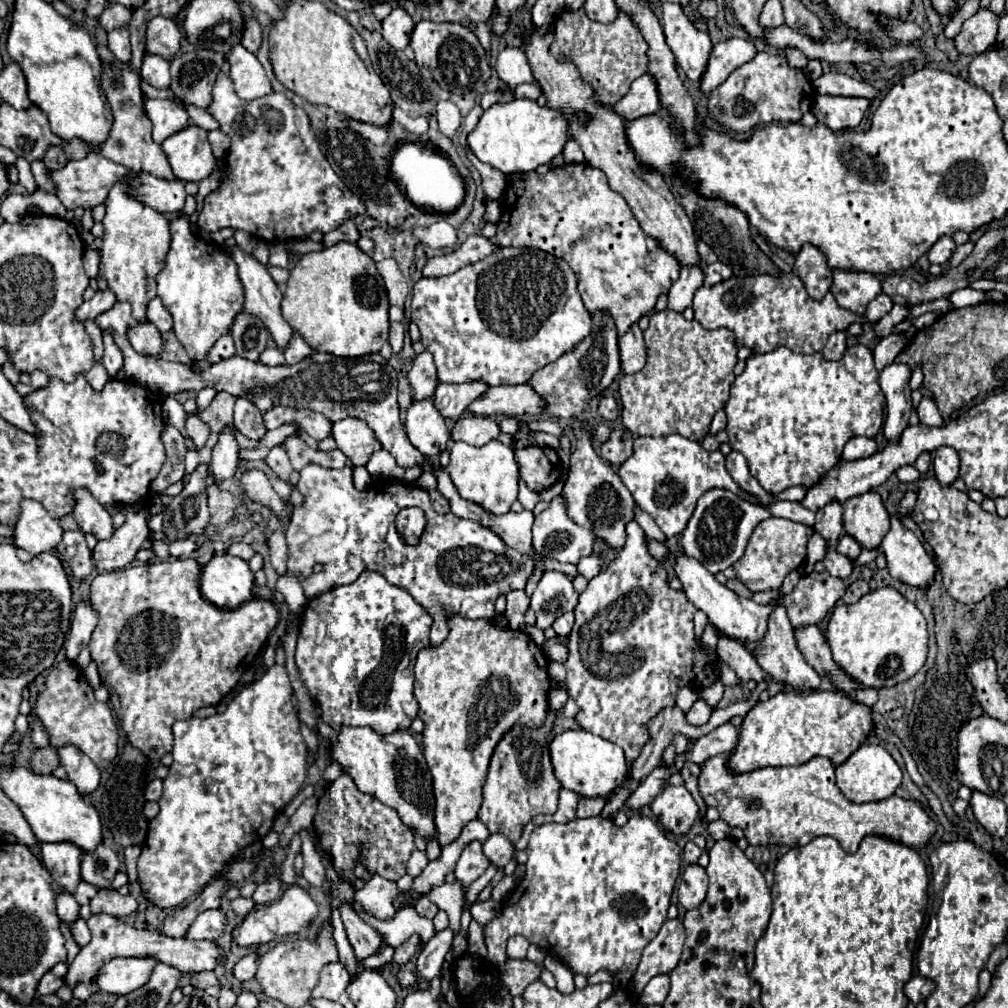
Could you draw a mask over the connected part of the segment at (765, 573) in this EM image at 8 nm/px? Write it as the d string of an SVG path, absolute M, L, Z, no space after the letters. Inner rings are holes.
M778 517L764 519L754 529L754 533L748 541L746 553L740 557L740 561L734 563L736 579L740 579L752 593L778 589L782 585L784 577L804 563L806 543L808 543L810 533L812 533L812 529L802 525L802 523L794 523L794 521L778 519Z

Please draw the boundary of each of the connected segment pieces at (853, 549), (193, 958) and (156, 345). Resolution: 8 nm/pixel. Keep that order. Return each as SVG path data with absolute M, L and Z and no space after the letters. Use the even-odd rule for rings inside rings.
M842 535L836 551L838 551L840 555L846 555L846 557L850 557L850 559L856 559L862 549L860 549L860 545L858 545L850 535Z
M100 913L100 915L92 915L88 919L88 929L92 933L92 941L80 949L80 953L76 955L74 963L68 969L66 975L66 983L70 987L74 987L78 981L90 983L96 977L96 971L108 963L114 957L154 957L158 963L166 963L182 973L190 973L190 971L212 971L218 965L218 957L220 951L212 941L190 941L190 939L168 939L162 933L152 933L152 931L138 931L126 923L122 923L120 919Z
M142 321L136 327L130 327L128 341L130 341L132 349L140 355L154 355L156 357L162 351L162 335L148 321Z

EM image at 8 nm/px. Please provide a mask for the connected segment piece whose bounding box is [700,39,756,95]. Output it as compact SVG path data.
M726 39L712 47L712 55L708 61L708 71L704 73L704 79L700 81L700 89L708 95L712 89L716 89L720 83L728 79L728 75L752 61L756 55L756 47L748 39Z

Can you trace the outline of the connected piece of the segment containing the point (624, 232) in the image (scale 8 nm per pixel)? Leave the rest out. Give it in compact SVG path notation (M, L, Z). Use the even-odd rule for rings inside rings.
M588 163L554 167L546 175L530 171L524 173L522 179L510 179L500 205L502 217L490 241L496 247L534 247L564 259L578 277L578 293L588 313L594 315L600 311L612 317L618 335L624 335L640 317L650 315L658 297L666 295L680 275L680 263L676 263L672 255L664 255L664 251L640 231L628 203L608 187L604 173Z

